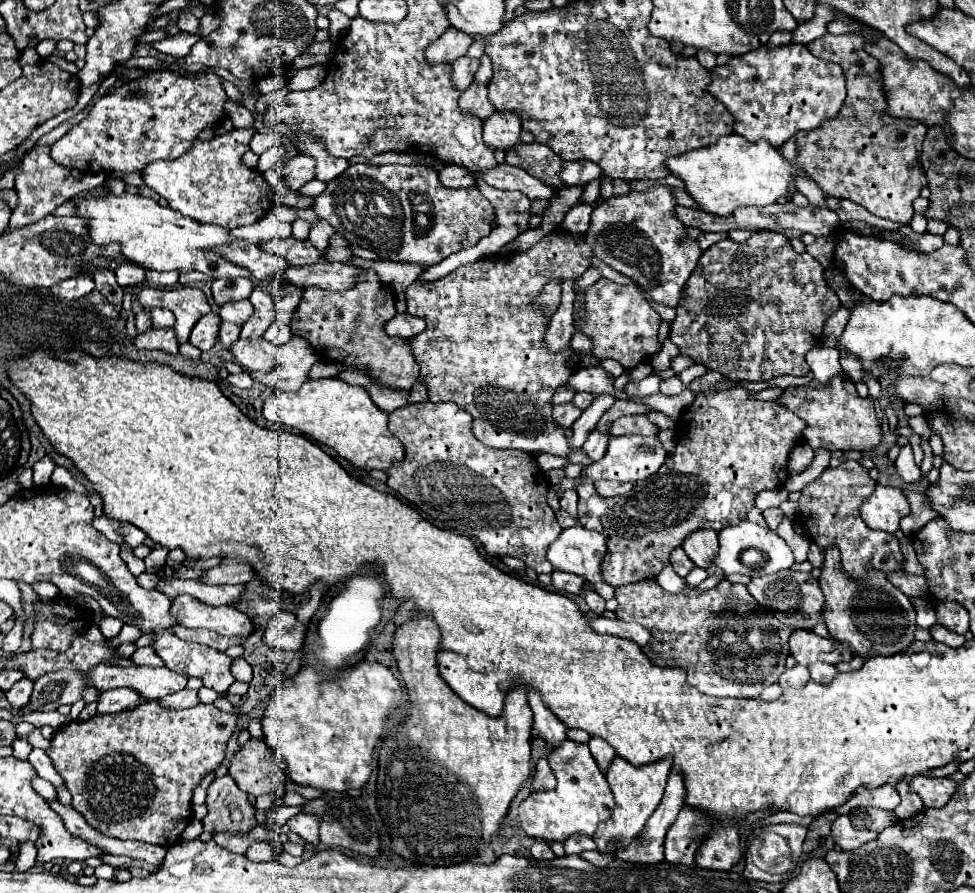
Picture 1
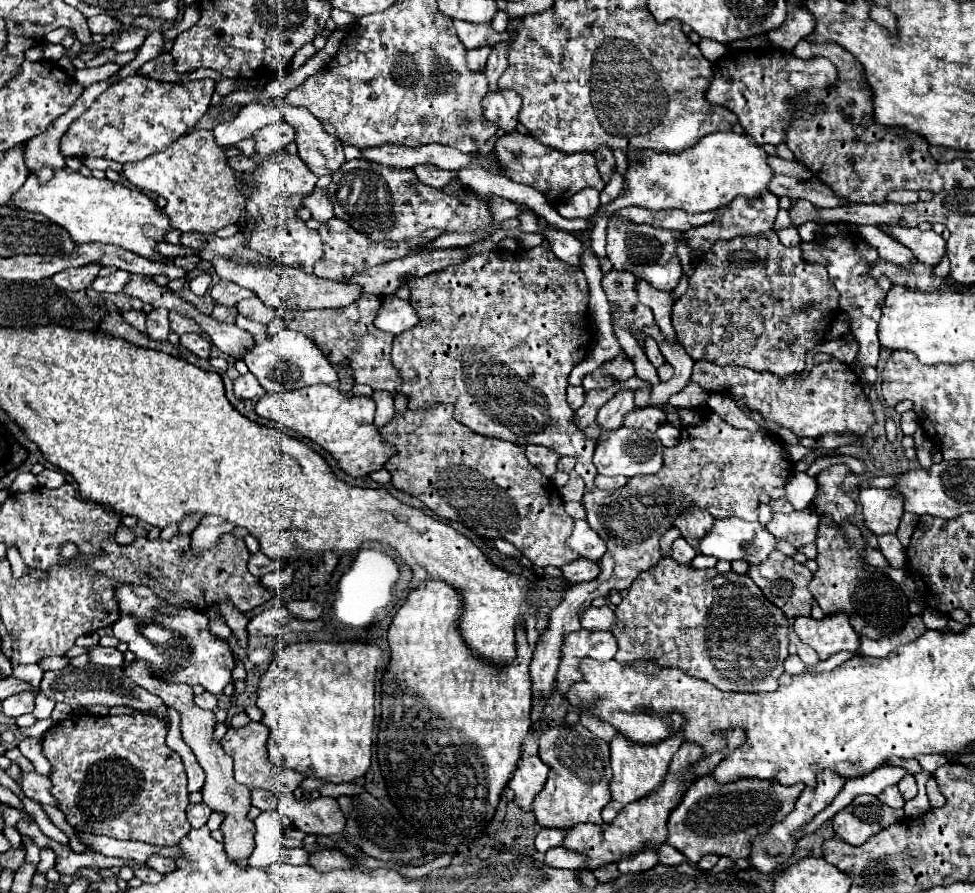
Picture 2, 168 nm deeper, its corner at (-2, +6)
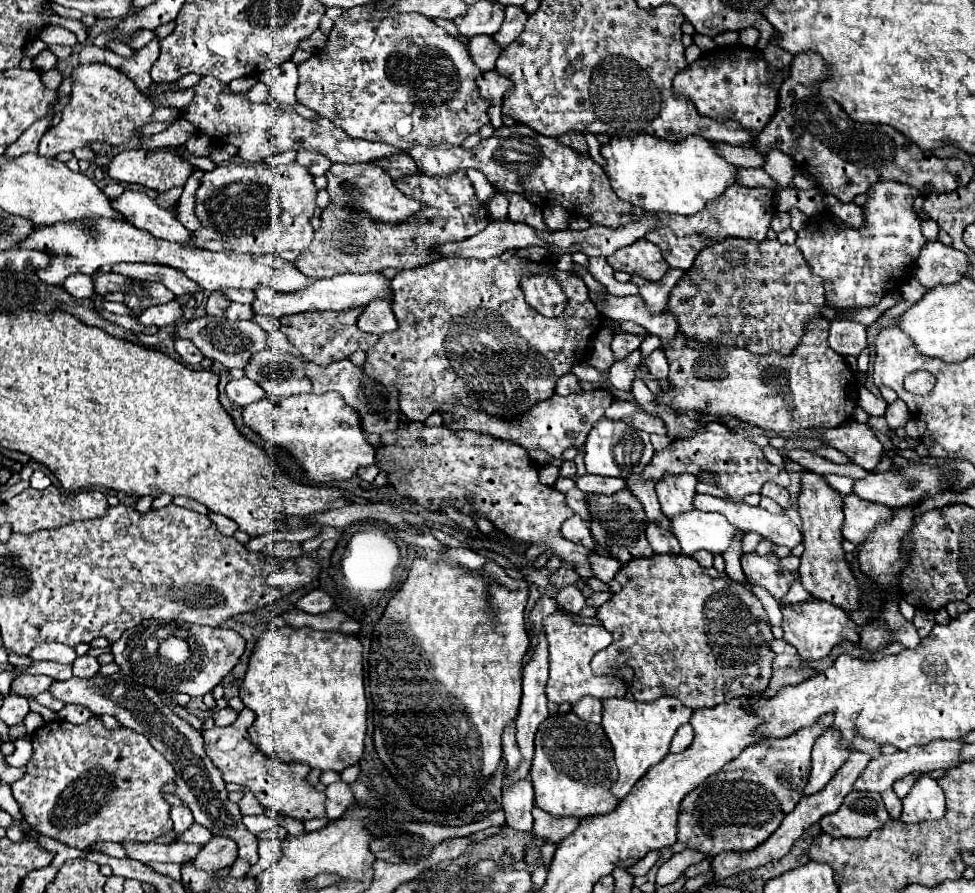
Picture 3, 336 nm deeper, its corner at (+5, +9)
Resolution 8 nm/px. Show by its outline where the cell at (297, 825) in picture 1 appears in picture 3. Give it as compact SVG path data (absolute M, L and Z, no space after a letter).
M244 708L234 724L224 728L214 726L202 732L206 754L210 756L214 766L222 772L224 782L246 786L248 790L254 792L254 796L266 806L266 809L282 816L290 816L300 822L312 818L326 818L326 796L316 788L312 788L310 784L306 784L304 780L311 770L308 765L299 762L284 763L274 758L266 758L260 750L256 750L250 744L248 728L254 722L254 718L256 716L248 708Z

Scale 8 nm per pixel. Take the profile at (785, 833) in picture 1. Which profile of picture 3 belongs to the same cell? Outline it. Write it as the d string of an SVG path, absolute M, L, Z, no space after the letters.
M826 730L814 744L812 768L804 788L804 796L810 796L822 790L836 774L836 770L846 762L846 758L848 754L842 754L842 750L838 750L838 738L834 738L834 734Z

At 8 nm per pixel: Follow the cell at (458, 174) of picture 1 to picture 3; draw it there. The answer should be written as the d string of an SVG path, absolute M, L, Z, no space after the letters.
M398 154L398 158L386 158L386 162L378 162L378 166L382 166L394 180L420 174L416 162L408 154Z

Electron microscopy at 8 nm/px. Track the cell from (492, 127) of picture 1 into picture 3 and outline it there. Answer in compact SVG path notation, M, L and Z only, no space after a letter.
M494 70L490 72L482 72L478 76L478 90L480 96L488 102L488 104L502 104L504 94L512 88L512 82L508 78L498 76Z

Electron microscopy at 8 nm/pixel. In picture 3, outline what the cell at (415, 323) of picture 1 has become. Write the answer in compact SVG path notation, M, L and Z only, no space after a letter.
M376 298L370 302L358 318L358 328L378 336L384 332L394 332L398 328L398 320L392 312L392 298Z

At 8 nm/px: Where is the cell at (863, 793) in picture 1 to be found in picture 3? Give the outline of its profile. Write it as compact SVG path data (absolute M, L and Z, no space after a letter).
M890 788L890 790L884 790L882 792L882 800L886 804L886 810L890 814L892 820L898 820L900 818L900 810L902 810L902 800L896 796L896 792Z

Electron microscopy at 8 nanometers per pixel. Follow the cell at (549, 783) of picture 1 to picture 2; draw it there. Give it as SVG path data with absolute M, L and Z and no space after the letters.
M521 755L519 765L509 781L509 789L515 793L513 801L523 811L533 811L533 799L547 781L549 767L537 755Z

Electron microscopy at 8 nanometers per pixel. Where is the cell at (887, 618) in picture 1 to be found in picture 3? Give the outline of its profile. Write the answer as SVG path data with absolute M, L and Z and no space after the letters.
M806 472L802 476L802 492L798 498L798 512L802 516L802 536L804 536L802 544L806 548L804 554L800 556L802 564L798 568L802 586L816 600L832 602L832 604L840 606L842 610L846 610L848 614L856 612L860 608L862 592L856 582L858 578L850 570L850 566L844 558L844 550L842 550L842 542L844 542L844 536L842 536L842 524L844 524L842 496L834 488L830 488L820 474Z

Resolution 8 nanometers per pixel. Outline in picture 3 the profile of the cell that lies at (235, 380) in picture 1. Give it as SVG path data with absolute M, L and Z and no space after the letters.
M242 376L242 378L230 380L230 382L226 384L226 394L228 394L228 398L230 398L234 404L238 404L238 406L248 406L248 404L260 400L266 392L264 392L256 382L252 382L250 378Z

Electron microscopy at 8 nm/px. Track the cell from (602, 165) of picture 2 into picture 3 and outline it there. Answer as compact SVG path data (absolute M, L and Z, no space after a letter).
M564 134L562 138L558 138L562 144L574 148L580 154L588 154L588 146L586 146L586 138L582 134Z

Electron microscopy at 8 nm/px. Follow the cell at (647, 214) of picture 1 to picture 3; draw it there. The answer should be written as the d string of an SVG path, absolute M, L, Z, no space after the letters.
M640 238L638 242L614 252L606 260L614 270L622 270L622 272L628 272L632 276L640 276L652 282L660 280L670 268L664 262L660 248L648 242L646 238Z

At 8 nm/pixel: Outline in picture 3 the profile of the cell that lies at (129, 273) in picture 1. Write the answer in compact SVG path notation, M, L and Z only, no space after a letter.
M74 274L70 278L66 278L66 282L62 284L66 288L66 292L70 292L76 298L92 298L94 292L94 278L88 274Z

